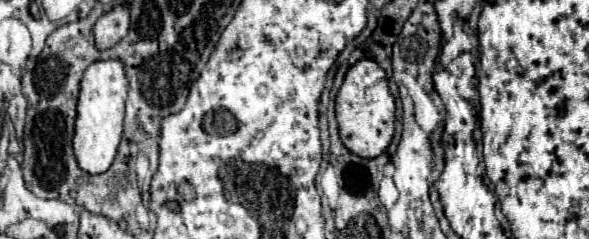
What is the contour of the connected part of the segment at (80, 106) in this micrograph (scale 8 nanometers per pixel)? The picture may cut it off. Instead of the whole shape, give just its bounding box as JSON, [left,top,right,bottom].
[73,61,129,175]

